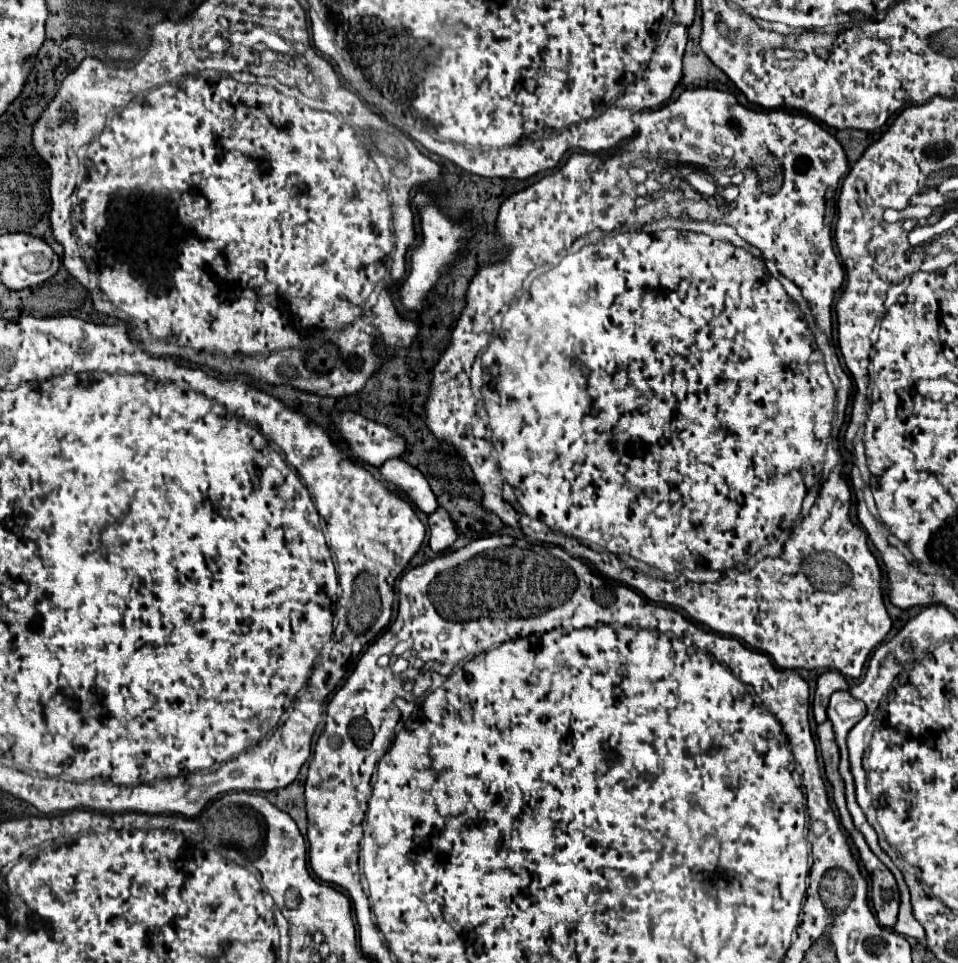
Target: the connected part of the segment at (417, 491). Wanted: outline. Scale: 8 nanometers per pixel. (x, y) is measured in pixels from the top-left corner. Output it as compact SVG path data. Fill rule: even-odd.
M394 458L394 460L388 460L384 466L380 466L380 474L388 482L402 488L422 512L430 514L438 510L438 500L430 490L428 480L422 476L422 472L418 472L418 468L412 468L404 460Z

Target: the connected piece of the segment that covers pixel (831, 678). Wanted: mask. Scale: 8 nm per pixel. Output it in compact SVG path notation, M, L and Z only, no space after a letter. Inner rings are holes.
M824 672L818 678L818 686L816 686L816 694L814 694L814 704L812 704L814 720L818 724L826 720L826 708L828 708L828 700L830 700L832 692L848 690L848 688L850 688L850 684L848 684L848 680L840 672Z

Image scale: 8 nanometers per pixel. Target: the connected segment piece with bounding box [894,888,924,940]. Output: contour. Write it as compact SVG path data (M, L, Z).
M900 888L902 894L902 902L900 902L900 914L898 914L898 924L896 924L896 932L902 936L912 936L916 940L924 938L924 928L922 924L914 918L912 914L912 904L910 904L910 894L906 888Z

